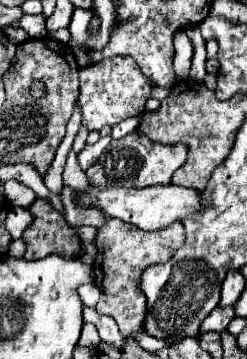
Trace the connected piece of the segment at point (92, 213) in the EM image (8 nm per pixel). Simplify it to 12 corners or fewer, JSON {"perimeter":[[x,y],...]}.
{"perimeter":[[71,186],[61,190],[69,226],[101,228],[105,216],[97,208],[79,208]]}

